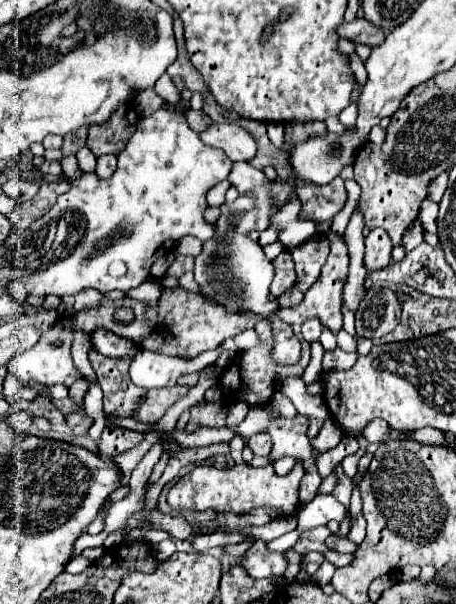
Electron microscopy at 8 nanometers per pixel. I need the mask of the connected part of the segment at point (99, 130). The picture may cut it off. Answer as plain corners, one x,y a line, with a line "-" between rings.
126,103
110,115
108,121
100,125
90,125
86,147
96,155
118,155
128,139
134,135
138,123
138,111
134,105

